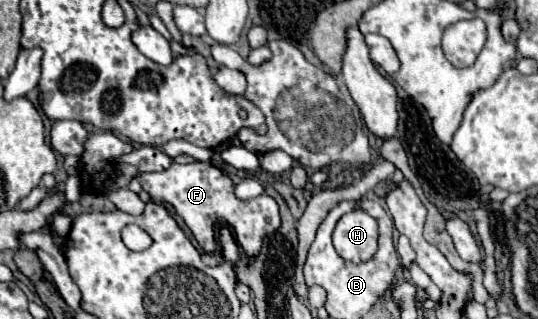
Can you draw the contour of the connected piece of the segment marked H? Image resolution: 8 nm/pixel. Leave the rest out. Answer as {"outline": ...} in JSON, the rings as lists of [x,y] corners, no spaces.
{"outline":[[[352,210],[338,220],[332,240],[336,252],[344,260],[362,264],[374,258],[378,236],[378,220],[364,210]]]}

